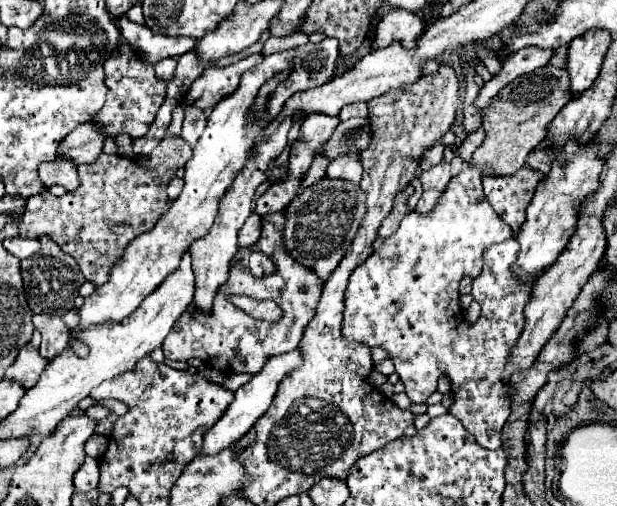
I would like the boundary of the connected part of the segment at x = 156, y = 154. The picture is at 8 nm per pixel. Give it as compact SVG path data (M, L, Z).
M166 138L162 140L160 146L156 146L150 154L150 164L140 166L128 158L122 158L118 154L100 154L96 164L84 164L84 168L78 168L80 176L80 188L74 192L66 192L64 196L52 196L48 190L30 196L26 202L26 212L20 218L18 230L20 236L24 238L40 238L40 236L50 236L60 244L60 248L74 256L76 262L80 264L80 270L88 282L94 286L102 286L108 282L108 272L114 268L114 264L120 260L124 254L126 246L140 234L148 232L164 212L170 208L170 200L166 194L168 182L176 176L176 170L182 168L192 156L192 148L184 144L180 138Z

